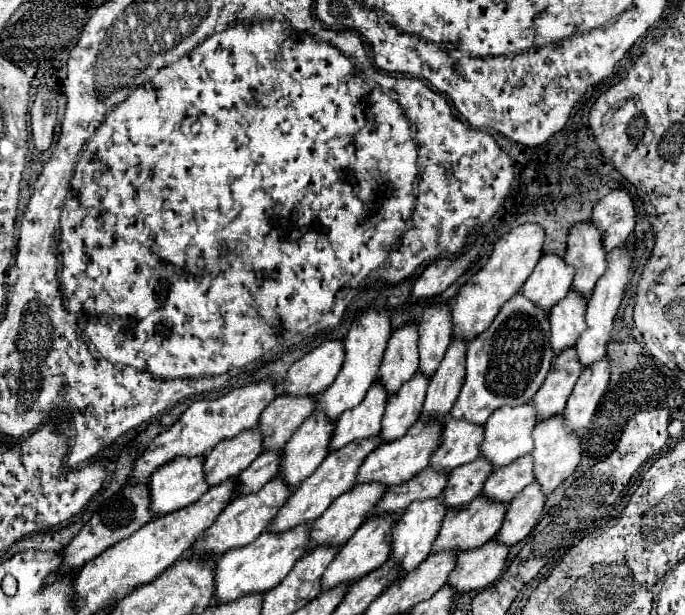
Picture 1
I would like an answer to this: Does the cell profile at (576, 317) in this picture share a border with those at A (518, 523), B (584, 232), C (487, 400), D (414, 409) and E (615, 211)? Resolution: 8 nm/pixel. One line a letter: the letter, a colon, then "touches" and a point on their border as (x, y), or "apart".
A: apart
B: touches (579, 295)
C: touches (549, 335)
D: apart
E: apart

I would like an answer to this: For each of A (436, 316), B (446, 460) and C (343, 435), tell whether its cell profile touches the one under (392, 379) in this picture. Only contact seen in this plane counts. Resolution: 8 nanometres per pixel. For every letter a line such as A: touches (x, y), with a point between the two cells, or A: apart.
A: touches (417, 347)
B: apart
C: touches (383, 387)

